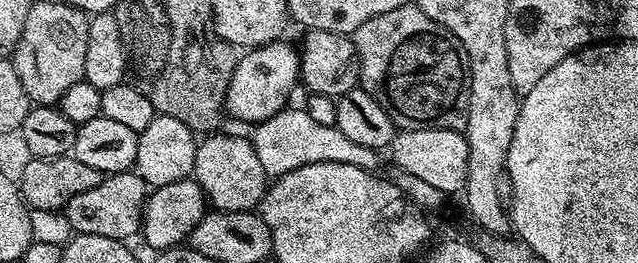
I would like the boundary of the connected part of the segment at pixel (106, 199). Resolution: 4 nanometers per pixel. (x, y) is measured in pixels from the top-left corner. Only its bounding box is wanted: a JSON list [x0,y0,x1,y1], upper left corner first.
[63,170,151,242]

